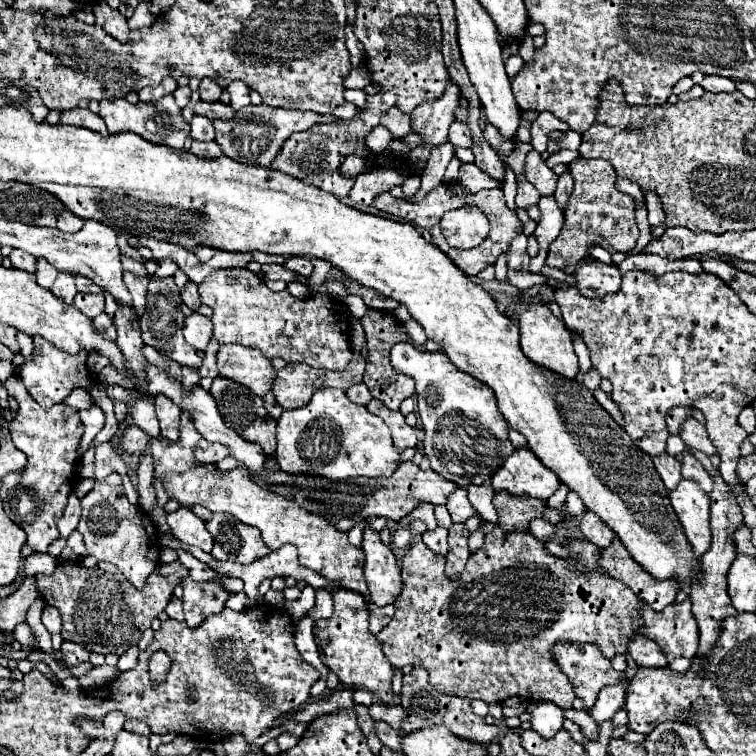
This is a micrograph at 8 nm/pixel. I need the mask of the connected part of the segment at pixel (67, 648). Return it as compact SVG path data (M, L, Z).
M62 642L62 656L64 656L64 662L68 668L72 666L78 666L82 662L88 662L88 650L78 646L78 644L72 644L72 642Z

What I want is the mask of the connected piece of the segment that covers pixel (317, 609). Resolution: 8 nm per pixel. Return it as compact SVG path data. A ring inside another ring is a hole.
M316 590L316 604L308 612L308 616L312 620L322 620L322 618L332 616L332 592L328 592L328 590Z

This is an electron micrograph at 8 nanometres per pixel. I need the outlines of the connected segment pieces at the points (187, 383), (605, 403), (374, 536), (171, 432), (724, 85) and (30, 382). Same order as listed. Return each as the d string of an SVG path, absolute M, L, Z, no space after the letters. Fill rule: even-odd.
M182 366L182 390L192 390L194 386L198 386L198 380L200 380L200 376L198 376L198 370L196 368L186 368L186 366Z
M600 388L594 390L594 396L596 396L596 400L602 404L602 408L604 408L604 410L606 410L606 412L608 412L608 414L610 414L610 416L612 416L612 418L622 426L624 422L622 422L622 416L620 416L620 410L618 410L618 406L612 402L612 398L606 396Z
M366 526L362 550L366 554L364 576L370 590L370 602L374 606L388 606L402 592L402 579L396 557L390 548L386 548L380 540L380 534ZM370 570L370 578L368 578Z
M156 394L154 408L156 408L156 418L160 422L162 436L168 438L168 440L178 440L182 410L170 398L166 398L164 394Z
M704 76L702 84L700 84L706 92L734 92L736 90L736 82L728 80L728 78L720 78L720 76Z
M34 336L34 360L28 360L22 366L20 378L26 386L26 390L30 392L30 396L40 406L52 408L54 404L64 402L64 398L76 388L84 388L86 392L90 392L94 382L90 380L90 370L86 368L86 358L88 358L88 352L68 354L68 352L56 348L54 344L48 344L46 340L40 340L40 336Z

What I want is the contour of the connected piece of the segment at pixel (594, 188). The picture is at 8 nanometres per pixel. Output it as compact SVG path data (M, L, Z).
M578 158L570 166L574 178L574 192L564 210L564 228L549 247L546 264L554 268L576 266L590 246L602 246L610 254L632 252L638 240L638 226L634 220L634 198L616 190L616 172L606 160Z

